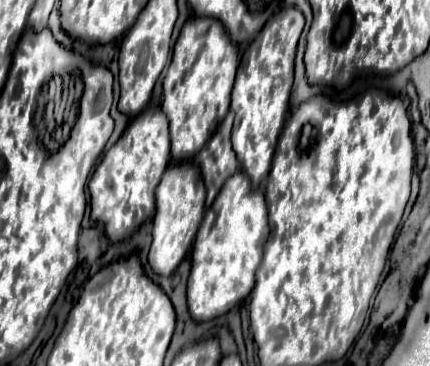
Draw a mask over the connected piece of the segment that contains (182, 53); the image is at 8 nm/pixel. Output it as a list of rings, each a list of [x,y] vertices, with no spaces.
[[[191,17],[185,21],[163,79],[161,107],[169,119],[173,159],[181,161],[185,157],[193,157],[213,135],[215,121],[221,123],[227,115],[239,63],[239,49],[229,39],[223,23],[209,17]]]

